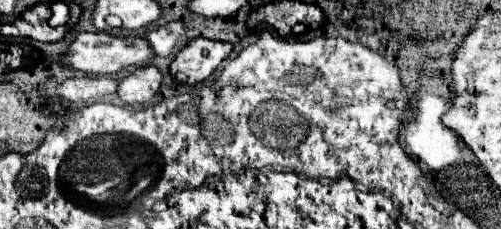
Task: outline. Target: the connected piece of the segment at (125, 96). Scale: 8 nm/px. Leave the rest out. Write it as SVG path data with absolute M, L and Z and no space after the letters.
M140 67L118 83L118 97L126 105L144 105L158 95L162 75L156 67Z

